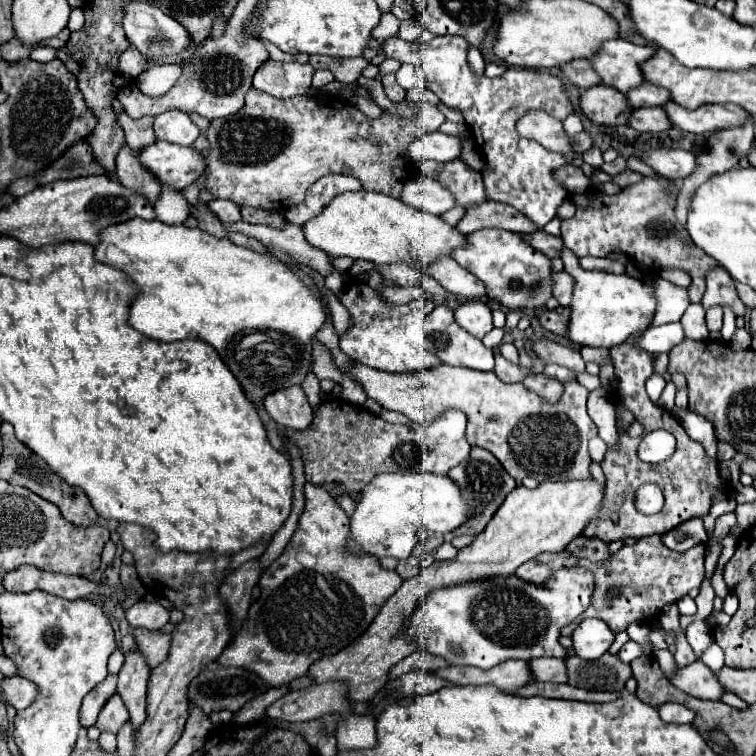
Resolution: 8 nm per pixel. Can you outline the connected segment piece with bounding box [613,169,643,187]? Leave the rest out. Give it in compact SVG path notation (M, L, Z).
M625 171L623 175L617 175L615 179L613 179L613 183L617 183L619 187L625 187L625 185L631 185L631 183L639 183L643 179L643 175L641 173L637 173L637 171Z

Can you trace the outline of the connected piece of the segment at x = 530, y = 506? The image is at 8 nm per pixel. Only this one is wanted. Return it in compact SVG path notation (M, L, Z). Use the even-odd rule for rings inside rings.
M595 479L567 483L545 481L537 489L527 489L523 485L515 487L487 523L485 531L479 533L471 545L459 549L455 559L435 561L427 569L421 569L415 577L405 579L397 593L381 607L371 627L343 651L315 661L309 671L311 677L315 683L345 679L351 685L351 703L371 701L375 693L389 681L391 667L419 649L417 643L407 641L407 623L411 621L411 615L415 615L419 603L423 603L431 591L459 583L477 583L479 579L489 577L509 577L519 565L541 553L563 551L567 543L581 535L585 525L599 515L603 491L605 489Z

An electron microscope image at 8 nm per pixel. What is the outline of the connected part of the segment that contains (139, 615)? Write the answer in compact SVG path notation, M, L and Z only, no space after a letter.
M137 601L133 607L125 611L125 617L133 627L145 629L161 629L169 623L169 611L161 603L147 601Z

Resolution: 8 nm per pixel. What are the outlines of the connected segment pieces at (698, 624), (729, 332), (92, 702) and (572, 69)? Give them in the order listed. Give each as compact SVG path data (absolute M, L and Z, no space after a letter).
M693 621L689 627L687 627L687 641L689 645L693 647L695 651L695 657L701 659L703 651L715 643L713 639L713 629L705 623L705 621Z
M723 307L723 313L725 313L725 321L723 321L723 329L721 329L721 335L723 335L723 339L725 341L729 341L731 337L733 337L733 333L735 333L735 315L731 313L731 309L729 307Z
M109 675L105 681L101 681L95 689L91 689L87 693L87 697L83 699L83 705L81 705L81 715L79 715L81 727L89 729L95 725L101 707L107 703L111 693L115 693L115 687L117 687L117 675Z
M575 59L573 63L565 63L559 69L571 83L575 83L581 89L589 89L589 87L595 87L601 83L599 75L595 75L595 71L587 59Z

